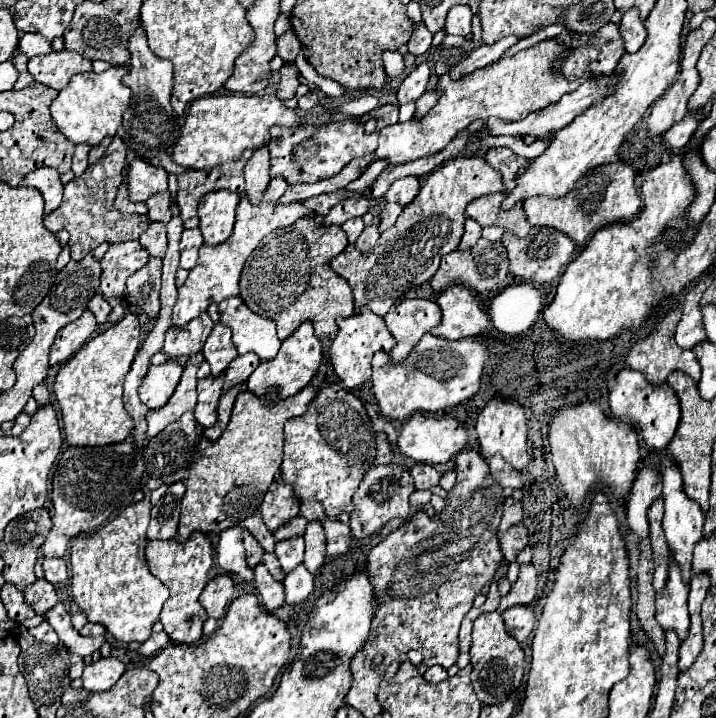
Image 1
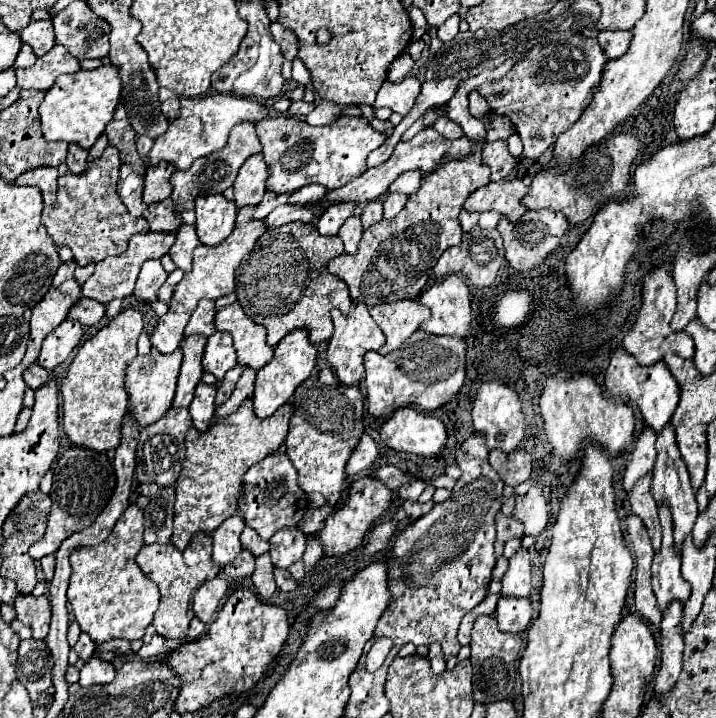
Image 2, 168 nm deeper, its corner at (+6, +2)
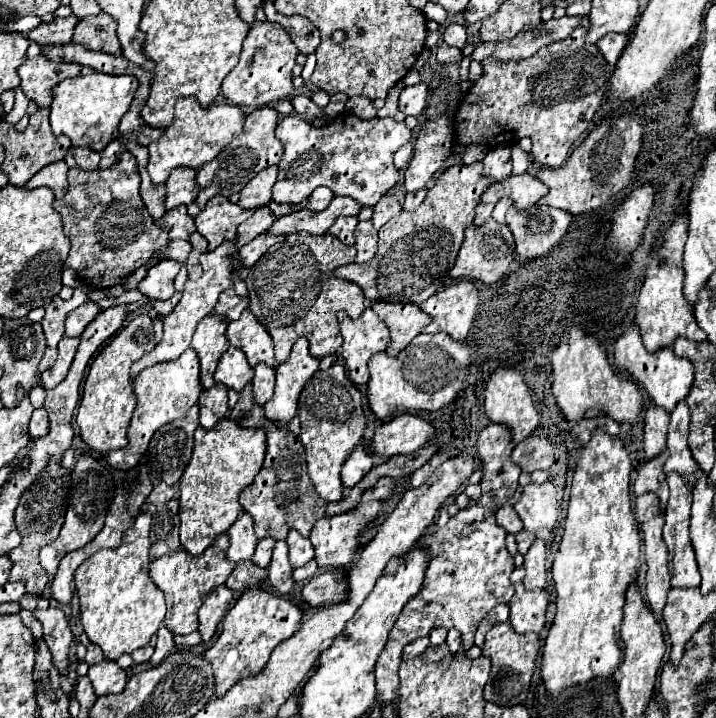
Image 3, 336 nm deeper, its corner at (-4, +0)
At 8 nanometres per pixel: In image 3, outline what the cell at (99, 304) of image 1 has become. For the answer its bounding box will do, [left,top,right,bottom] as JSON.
[66,301,100,337]

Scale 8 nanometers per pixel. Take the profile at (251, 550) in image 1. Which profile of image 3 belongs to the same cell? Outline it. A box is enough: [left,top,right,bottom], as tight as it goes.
[226,561,268,591]

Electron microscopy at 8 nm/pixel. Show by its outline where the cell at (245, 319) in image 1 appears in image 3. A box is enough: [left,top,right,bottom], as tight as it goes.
[226,309,276,367]

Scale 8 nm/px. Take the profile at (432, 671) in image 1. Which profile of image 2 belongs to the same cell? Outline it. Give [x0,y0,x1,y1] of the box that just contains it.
[428,645,446,675]

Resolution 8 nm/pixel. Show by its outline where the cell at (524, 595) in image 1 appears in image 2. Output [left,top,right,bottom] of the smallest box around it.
[500,549,528,597]

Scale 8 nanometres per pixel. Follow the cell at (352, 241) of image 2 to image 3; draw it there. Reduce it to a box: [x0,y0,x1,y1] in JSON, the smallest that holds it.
[356,221,378,263]

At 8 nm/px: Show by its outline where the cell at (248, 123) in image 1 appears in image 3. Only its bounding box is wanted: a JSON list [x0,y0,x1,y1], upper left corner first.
[148,97,242,185]

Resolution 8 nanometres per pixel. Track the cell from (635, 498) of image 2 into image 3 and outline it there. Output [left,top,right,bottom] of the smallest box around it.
[634,451,668,507]

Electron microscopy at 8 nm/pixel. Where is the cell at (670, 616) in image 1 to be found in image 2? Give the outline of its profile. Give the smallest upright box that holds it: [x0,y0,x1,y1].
[652,505,690,611]

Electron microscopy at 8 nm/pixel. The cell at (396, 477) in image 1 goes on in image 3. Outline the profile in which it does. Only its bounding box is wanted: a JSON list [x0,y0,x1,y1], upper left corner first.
[310,489,382,567]

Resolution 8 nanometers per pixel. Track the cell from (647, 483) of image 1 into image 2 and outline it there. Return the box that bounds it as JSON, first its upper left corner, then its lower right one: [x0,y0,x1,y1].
[622,427,656,491]

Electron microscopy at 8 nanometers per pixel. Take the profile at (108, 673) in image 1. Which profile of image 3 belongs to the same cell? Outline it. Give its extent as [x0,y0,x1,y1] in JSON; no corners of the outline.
[88,661,128,697]

